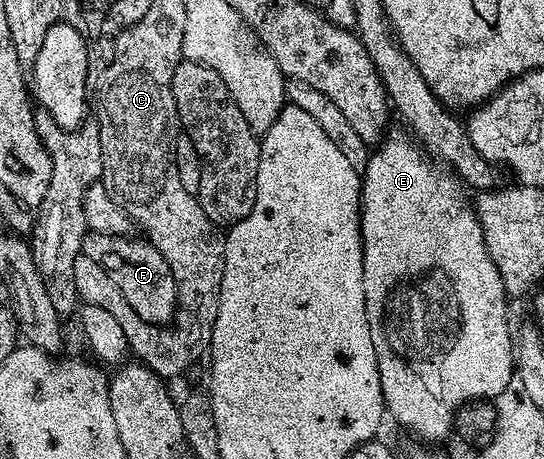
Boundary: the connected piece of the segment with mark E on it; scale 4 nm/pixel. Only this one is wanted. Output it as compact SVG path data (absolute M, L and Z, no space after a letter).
M398 136L395 140L383 139L369 153L366 167L361 173L362 202L360 219L362 222L362 265L366 294L366 313L372 334L372 346L376 350L376 360L380 370L382 403L385 411L402 428L415 432L422 440L442 440L454 432L454 415L471 402L490 402L511 387L510 379L516 376L516 340L510 336L510 308L506 287L500 278L500 270L488 254L480 222L476 218L471 201L466 200L467 189L453 171L439 166L413 139Z

